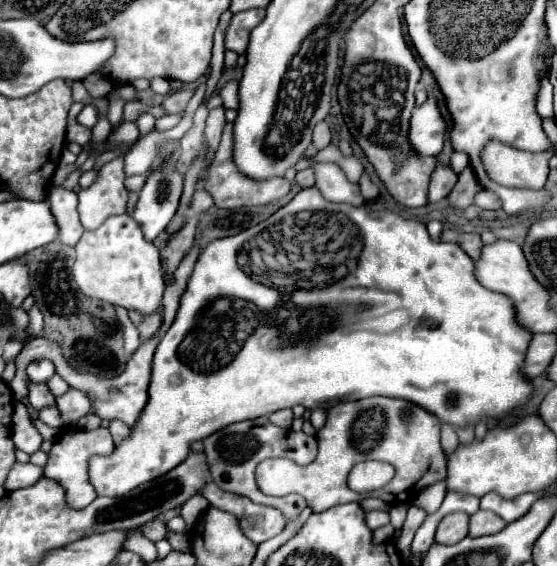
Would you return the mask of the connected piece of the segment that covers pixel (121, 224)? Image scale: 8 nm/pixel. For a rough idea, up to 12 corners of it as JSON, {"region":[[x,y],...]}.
{"region":[[129,213],[85,231],[73,277],[87,297],[161,307],[159,249]]}

